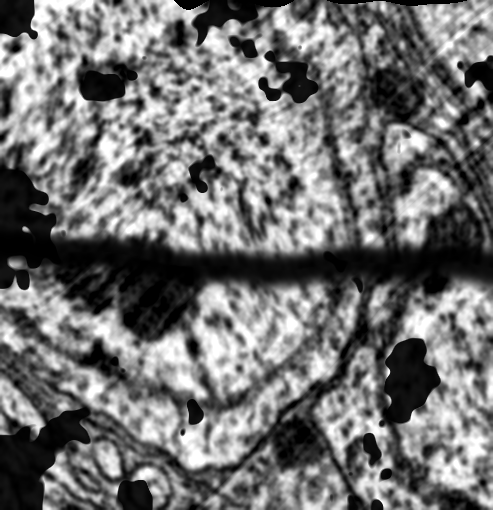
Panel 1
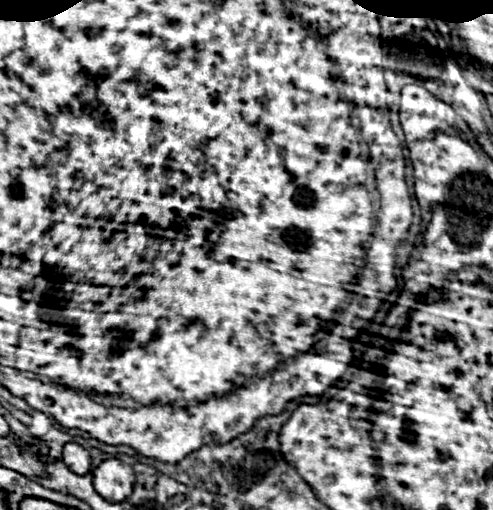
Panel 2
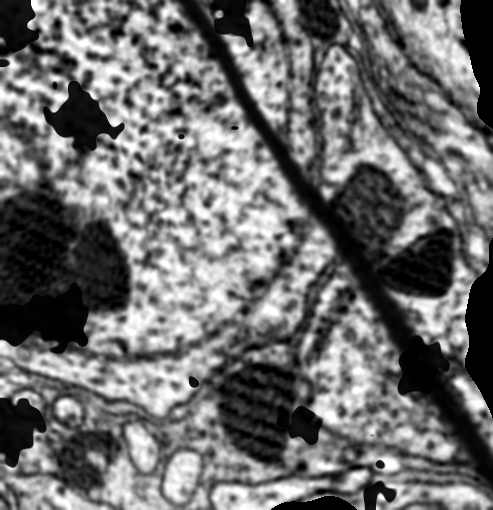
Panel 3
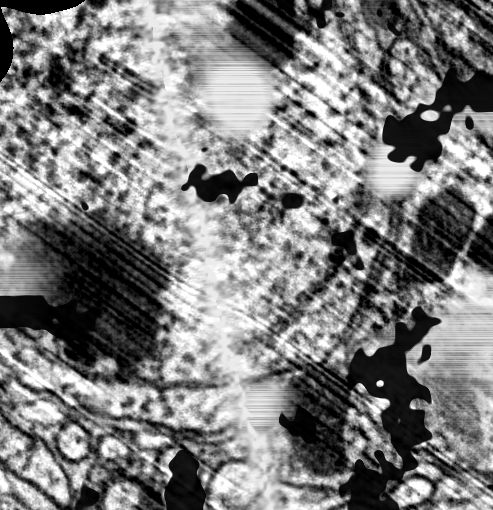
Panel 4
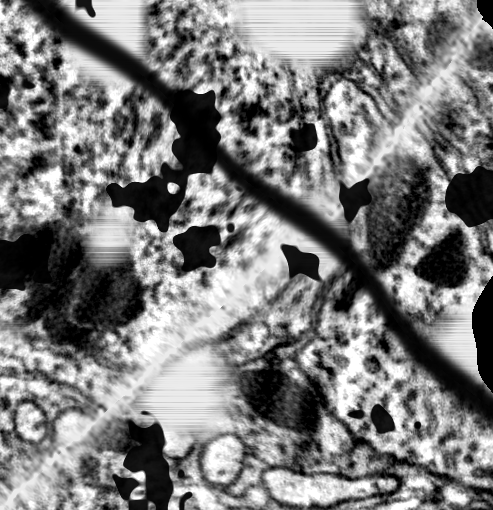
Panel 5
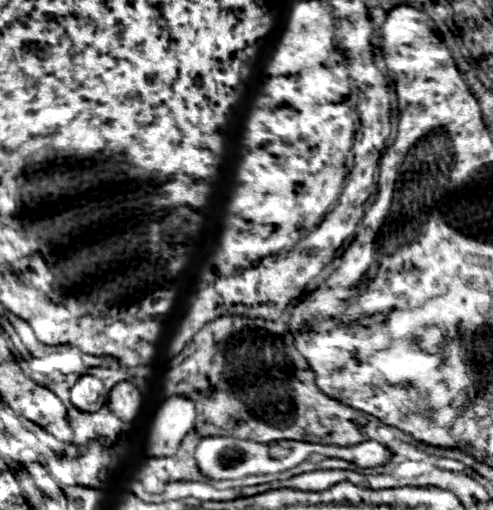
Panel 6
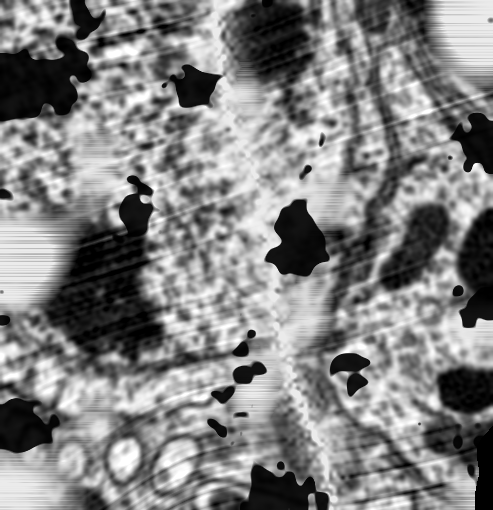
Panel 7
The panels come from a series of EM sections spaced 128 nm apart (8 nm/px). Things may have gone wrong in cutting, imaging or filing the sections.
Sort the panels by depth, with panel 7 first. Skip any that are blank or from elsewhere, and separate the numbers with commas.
7, 4, 6, 3, 5, 1, 2

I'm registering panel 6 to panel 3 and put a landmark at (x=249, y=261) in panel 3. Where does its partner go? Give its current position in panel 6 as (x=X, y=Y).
(x=261, y=228)

